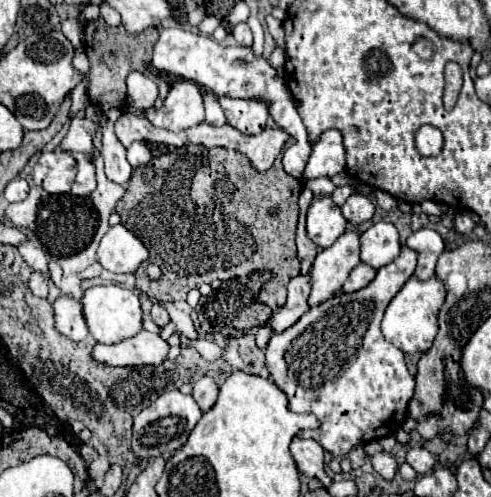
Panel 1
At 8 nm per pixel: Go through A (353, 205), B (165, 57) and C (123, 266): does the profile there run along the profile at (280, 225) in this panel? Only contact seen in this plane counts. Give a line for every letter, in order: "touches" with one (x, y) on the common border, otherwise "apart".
A: apart
B: touches (285, 170)
C: touches (141, 241)

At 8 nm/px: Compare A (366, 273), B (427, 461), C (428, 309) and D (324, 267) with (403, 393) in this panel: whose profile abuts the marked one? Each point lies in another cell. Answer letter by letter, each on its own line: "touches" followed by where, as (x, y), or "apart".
A: touches (361, 288)
B: apart
C: touches (383, 316)
D: touches (326, 300)

